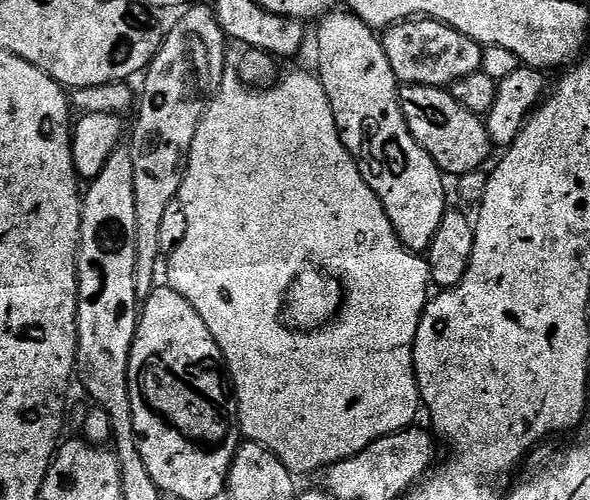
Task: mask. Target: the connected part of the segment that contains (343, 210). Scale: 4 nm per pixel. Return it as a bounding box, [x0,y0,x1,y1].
[164,71,432,474]

